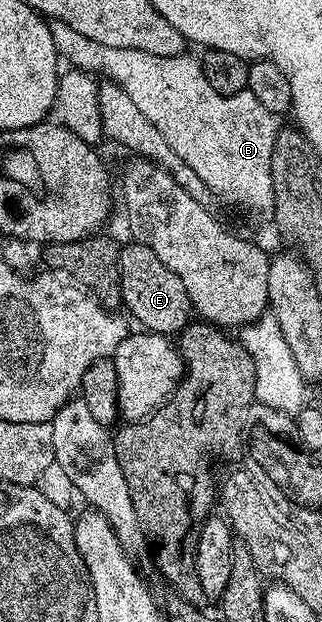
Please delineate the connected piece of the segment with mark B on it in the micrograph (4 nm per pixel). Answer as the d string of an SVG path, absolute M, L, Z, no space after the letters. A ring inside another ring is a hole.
M53 21L50 25L50 36L54 38L54 48L57 59L64 58L69 67L89 74L106 72L111 81L122 86L130 100L133 101L142 114L165 137L172 151L178 153L178 158L184 160L192 168L202 182L216 195L221 203L228 203L243 208L243 214L252 222L262 224L270 222L275 217L273 173L270 163L273 160L274 144L277 134L282 129L279 115L267 111L265 107L248 89L240 93L222 94L211 87L210 80L202 71L197 57L182 53L178 57L153 56L150 52L130 48L111 48L110 45L99 44L82 32L70 28L70 24Z

